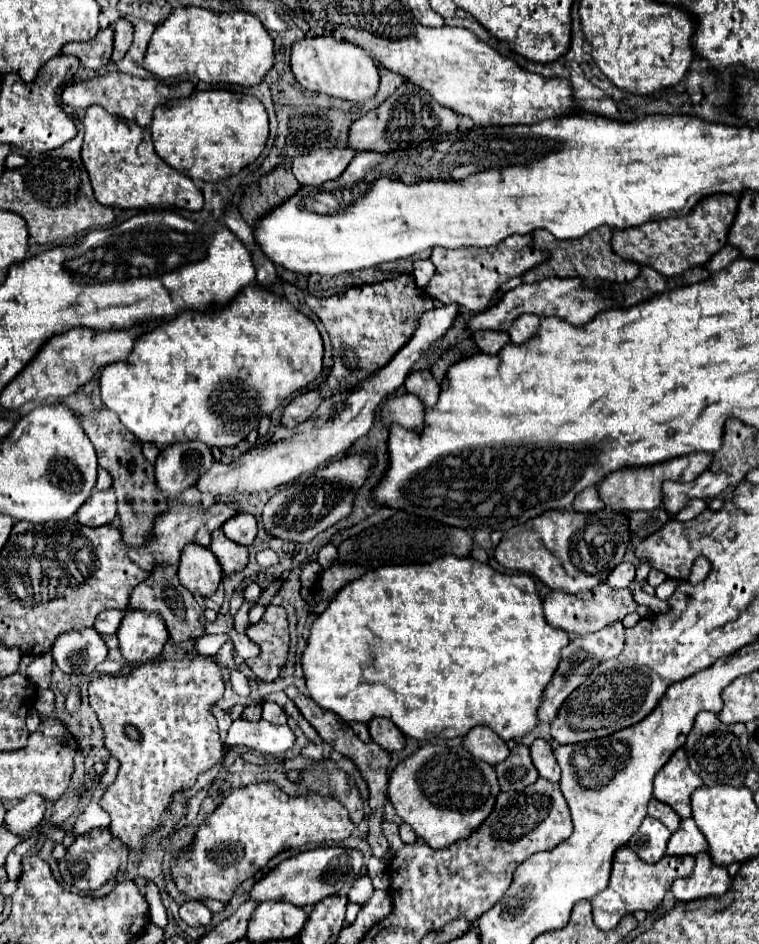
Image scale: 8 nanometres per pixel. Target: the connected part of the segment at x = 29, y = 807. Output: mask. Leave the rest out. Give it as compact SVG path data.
M29 794L21 802L17 802L17 806L9 808L5 816L5 824L17 834L31 832L31 828L43 820L45 810L47 810L45 798L39 794Z

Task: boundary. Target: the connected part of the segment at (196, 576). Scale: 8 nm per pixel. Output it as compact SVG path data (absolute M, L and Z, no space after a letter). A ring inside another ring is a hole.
M187 544L183 548L179 564L179 582L191 594L203 598L215 594L221 578L221 564L209 548L199 544Z

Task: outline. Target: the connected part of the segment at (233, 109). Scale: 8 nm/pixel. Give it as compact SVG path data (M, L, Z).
M205 90L159 104L153 112L151 136L155 152L175 170L193 180L215 182L255 162L269 136L267 110L259 98L229 90Z

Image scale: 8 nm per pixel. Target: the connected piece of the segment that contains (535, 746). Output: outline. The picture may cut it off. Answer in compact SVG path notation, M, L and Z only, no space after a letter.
M535 740L531 744L531 760L541 778L545 778L549 782L559 782L561 770L553 756L553 744L549 740Z

